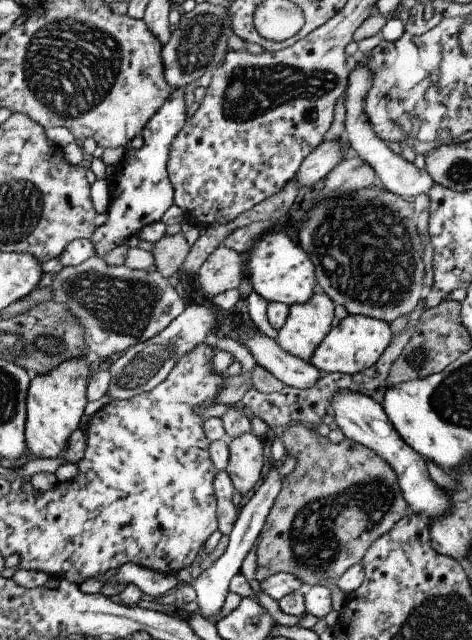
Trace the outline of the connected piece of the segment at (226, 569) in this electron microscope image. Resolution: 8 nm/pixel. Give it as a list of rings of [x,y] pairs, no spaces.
[[[272,458],[268,461],[268,466],[264,472],[261,483],[257,486],[250,497],[239,507],[239,512],[233,530],[229,532],[229,545],[227,549],[209,566],[205,566],[201,574],[191,582],[191,586],[197,593],[197,605],[199,606],[200,617],[208,621],[209,617],[216,616],[222,610],[225,600],[229,594],[229,584],[233,576],[240,572],[243,561],[249,554],[253,545],[259,539],[259,534],[263,530],[265,520],[269,515],[269,510],[277,498],[277,494],[281,492],[281,478],[277,466],[274,465]]]

